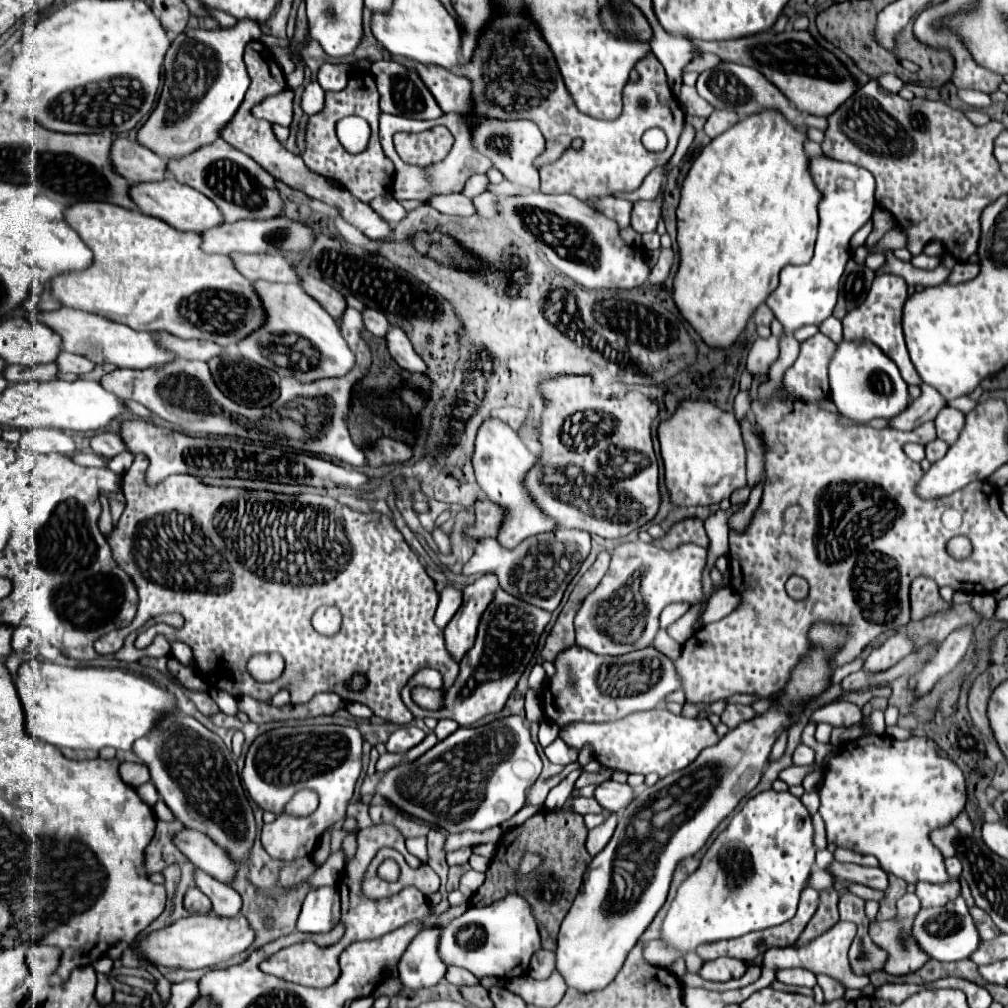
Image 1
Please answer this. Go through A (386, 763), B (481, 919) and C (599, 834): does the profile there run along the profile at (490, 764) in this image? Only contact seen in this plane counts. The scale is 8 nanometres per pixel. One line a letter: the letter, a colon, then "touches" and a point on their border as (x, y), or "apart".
A: touches (394, 766)
B: apart
C: apart

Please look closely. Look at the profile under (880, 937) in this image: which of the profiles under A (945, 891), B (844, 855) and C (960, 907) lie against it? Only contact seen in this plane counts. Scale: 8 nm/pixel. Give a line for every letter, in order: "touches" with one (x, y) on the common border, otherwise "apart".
A: touches (918, 900)
B: apart
C: touches (916, 938)

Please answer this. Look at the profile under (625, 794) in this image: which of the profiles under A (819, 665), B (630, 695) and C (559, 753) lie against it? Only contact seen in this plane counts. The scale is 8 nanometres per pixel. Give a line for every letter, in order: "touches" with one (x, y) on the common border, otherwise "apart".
A: touches (629, 803)
B: apart
C: apart

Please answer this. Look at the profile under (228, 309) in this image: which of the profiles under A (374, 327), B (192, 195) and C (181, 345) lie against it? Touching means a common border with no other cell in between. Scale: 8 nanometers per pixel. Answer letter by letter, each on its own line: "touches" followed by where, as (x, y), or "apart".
A: apart
B: touches (167, 223)
C: touches (169, 334)

